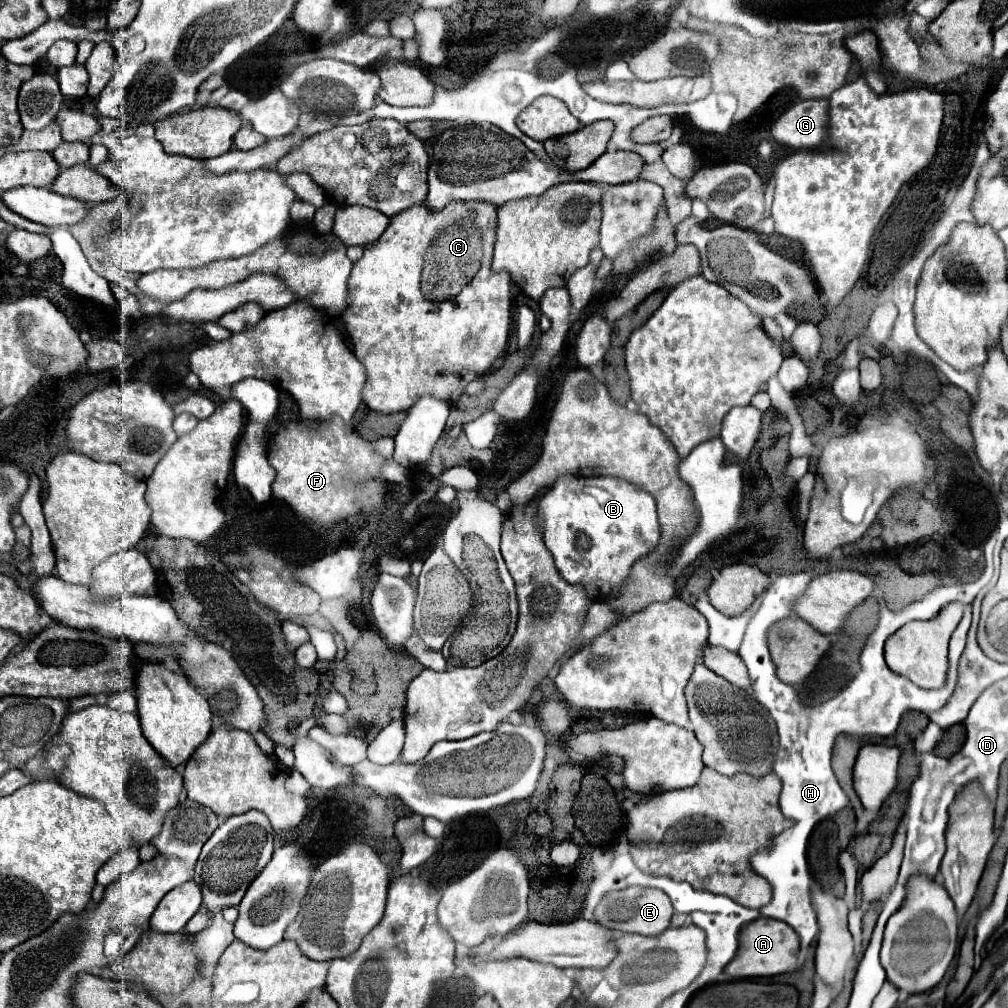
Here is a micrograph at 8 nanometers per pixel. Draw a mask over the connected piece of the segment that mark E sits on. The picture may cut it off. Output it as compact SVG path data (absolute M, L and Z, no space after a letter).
M627 887L623 891L613 891L613 893L605 895L595 911L595 919L597 919L597 923L601 923L607 929L613 929L617 933L659 935L669 927L673 913L675 913L675 909L671 905L671 899L663 891L647 889L647 887Z

